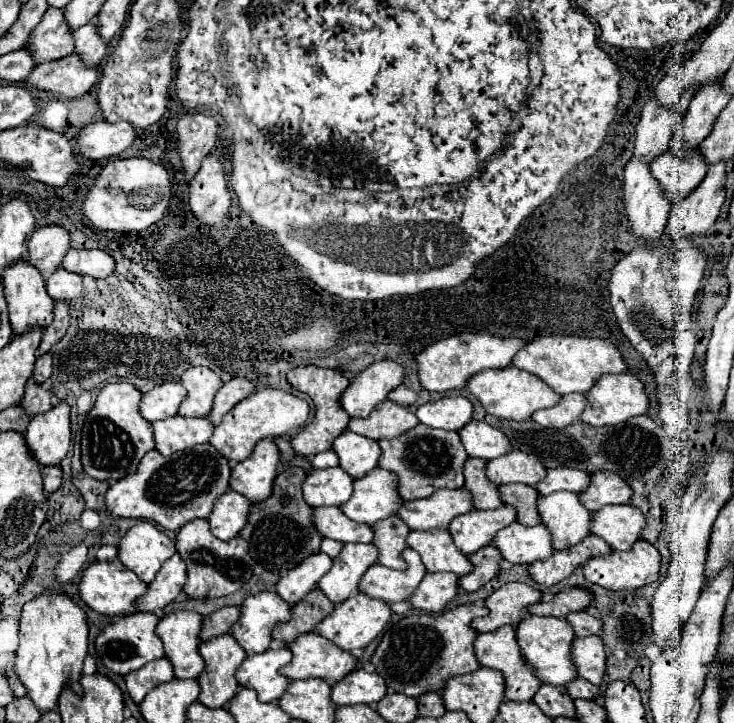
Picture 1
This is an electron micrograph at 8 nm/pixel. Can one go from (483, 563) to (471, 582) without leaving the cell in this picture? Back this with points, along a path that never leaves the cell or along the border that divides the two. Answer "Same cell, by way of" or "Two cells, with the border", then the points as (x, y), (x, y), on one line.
Same cell, by way of (478, 572)

